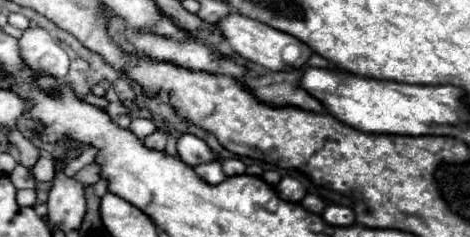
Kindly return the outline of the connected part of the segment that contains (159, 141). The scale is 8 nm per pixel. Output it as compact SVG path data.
M154 131L152 135L148 135L144 139L144 145L150 147L150 149L158 149L158 151L164 151L166 147L166 135L162 131Z

